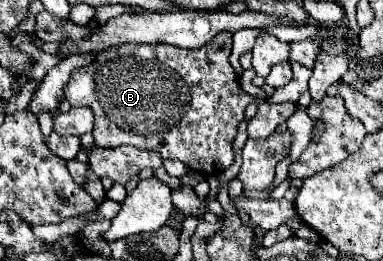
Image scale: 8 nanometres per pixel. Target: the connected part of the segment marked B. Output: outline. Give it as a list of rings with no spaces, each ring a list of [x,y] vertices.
[[[216,34],[208,46],[188,50],[170,44],[132,44],[120,46],[112,50],[104,50],[96,60],[88,66],[76,68],[70,74],[70,80],[64,88],[64,98],[72,106],[90,106],[94,112],[94,142],[96,146],[136,146],[140,150],[156,150],[162,158],[180,160],[184,166],[198,174],[220,174],[224,172],[234,156],[232,156],[232,140],[238,132],[238,124],[245,118],[246,106],[257,104],[257,113],[247,125],[248,137],[252,139],[266,138],[278,124],[284,124],[296,110],[296,102],[280,102],[272,104],[266,98],[252,98],[246,94],[238,82],[238,74],[230,64],[232,54],[232,34]]]

